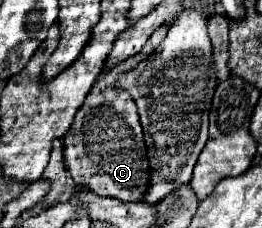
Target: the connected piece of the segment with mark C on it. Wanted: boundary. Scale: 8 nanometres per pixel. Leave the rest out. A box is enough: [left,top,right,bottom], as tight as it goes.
[63,25,167,201]

